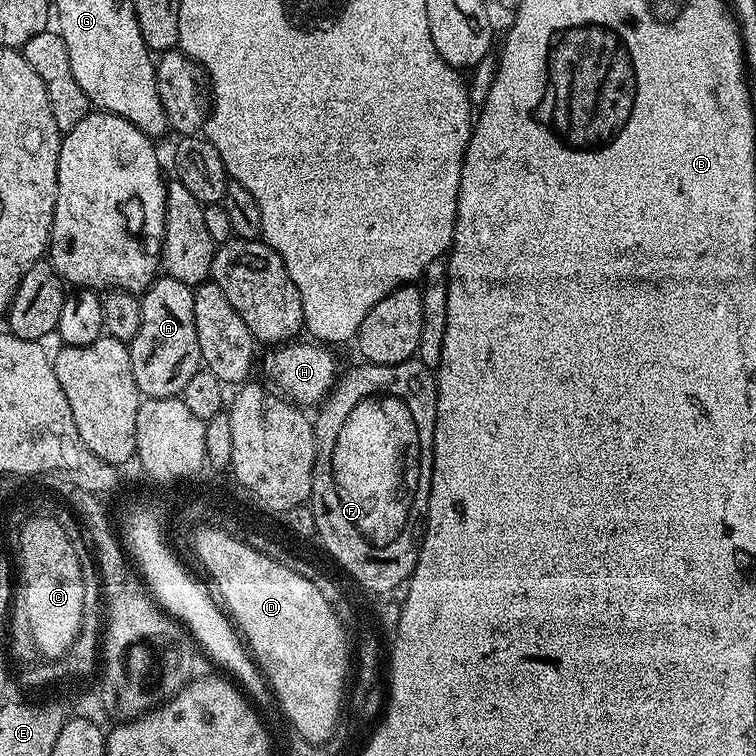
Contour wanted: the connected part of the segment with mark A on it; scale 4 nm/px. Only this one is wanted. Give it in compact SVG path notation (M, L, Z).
M160 274L144 289L140 305L142 326L138 326L138 334L130 341L128 350L134 370L134 382L141 397L179 397L186 382L190 382L190 378L194 378L194 374L202 368L198 330L194 320L193 289L167 274Z

